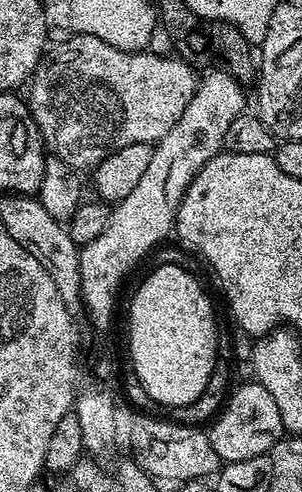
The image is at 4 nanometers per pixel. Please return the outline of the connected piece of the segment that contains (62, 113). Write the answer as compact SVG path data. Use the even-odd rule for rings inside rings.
M75 33L71 34L70 37L71 39L66 39L63 43L56 44L55 47L53 44L45 52L42 62L39 63L38 68L34 71L28 83L28 88L30 87L30 95L28 94L30 115L36 121L38 131L42 135L45 150L49 154L54 155L60 161L66 162L75 169L82 169L82 167L93 169L98 166L100 161L104 161L104 157L108 157L113 151L120 149L124 145L132 145L133 143L149 143L153 145L157 143L158 140L164 137L164 133L168 133L168 129L172 129L172 125L176 125L176 121L180 121L180 113L184 113L184 109L188 109L188 101L192 101L194 90L198 88L200 82L195 68L191 67L190 64L177 57L165 59L162 55L153 55L153 50L150 49L124 52L113 48L112 45L105 44L98 37Z

